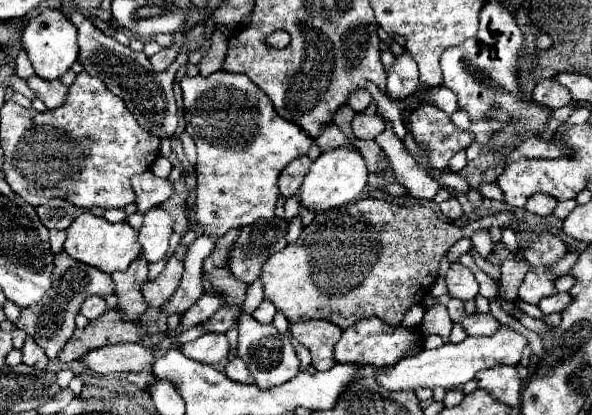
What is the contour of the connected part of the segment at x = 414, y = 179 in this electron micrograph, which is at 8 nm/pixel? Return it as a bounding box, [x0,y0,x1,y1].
[374,119,442,199]

